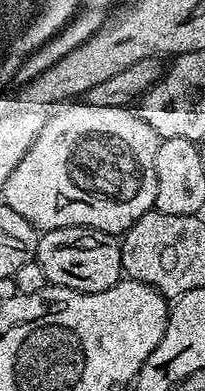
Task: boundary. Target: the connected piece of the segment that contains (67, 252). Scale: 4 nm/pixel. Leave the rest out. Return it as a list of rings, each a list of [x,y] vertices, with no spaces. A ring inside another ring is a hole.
[[[56,228],[50,232],[42,231],[37,238],[35,259],[50,285],[80,292],[102,292],[115,286],[123,276],[121,251],[114,241],[112,244],[109,240],[112,239],[106,233],[94,232],[91,228]]]

